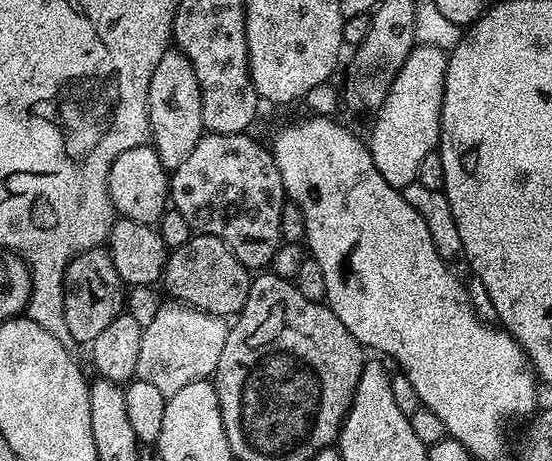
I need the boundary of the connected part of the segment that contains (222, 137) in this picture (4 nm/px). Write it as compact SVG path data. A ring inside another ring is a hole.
M204 133L197 148L185 156L177 169L169 174L169 202L174 210L189 220L192 231L197 234L217 236L241 260L241 264L252 272L270 267L277 248L283 242L281 236L281 208L285 191L281 172L275 163L275 156L266 145L251 139L250 133L213 134Z

